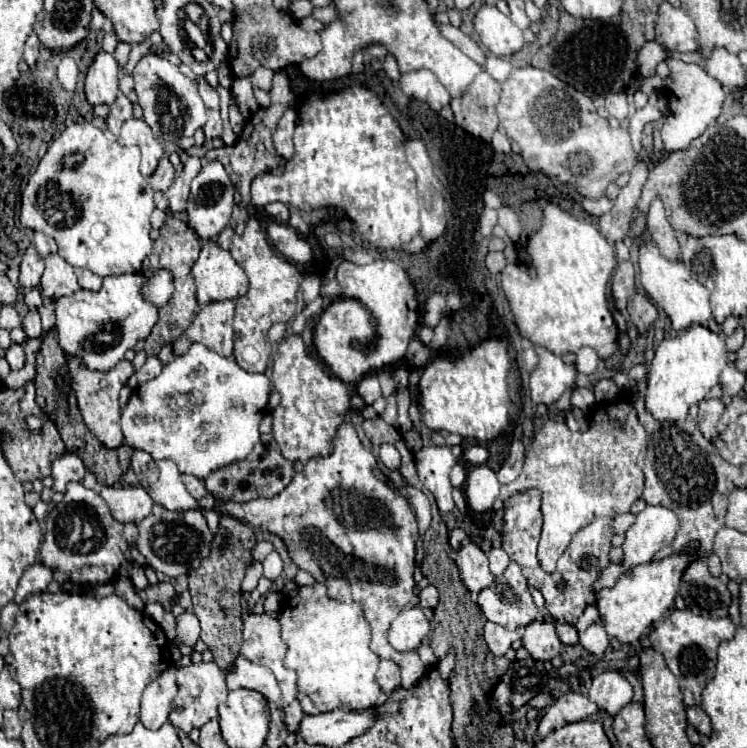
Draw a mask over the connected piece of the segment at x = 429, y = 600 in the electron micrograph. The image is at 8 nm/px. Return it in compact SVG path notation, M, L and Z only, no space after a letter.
M427 586L427 588L423 588L421 592L419 592L419 604L421 604L421 608L435 608L437 606L437 602L439 602L439 598L437 598L439 594L437 594L437 588L435 586Z

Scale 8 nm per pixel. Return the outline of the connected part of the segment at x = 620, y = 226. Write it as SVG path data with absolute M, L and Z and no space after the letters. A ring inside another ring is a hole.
M637 162L635 168L631 170L631 180L627 186L621 188L615 206L611 208L611 212L603 214L599 218L599 232L609 240L609 242L617 242L623 240L625 234L629 232L629 222L631 222L631 214L635 204L639 202L641 196L641 188L647 180L649 174L649 166L645 162Z

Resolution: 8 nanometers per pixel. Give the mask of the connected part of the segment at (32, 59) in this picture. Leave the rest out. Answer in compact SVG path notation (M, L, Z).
M33 32L33 34L27 38L27 42L25 42L25 62L27 62L29 66L35 66L37 56L39 56L39 48L41 48L41 42L39 42L37 34Z

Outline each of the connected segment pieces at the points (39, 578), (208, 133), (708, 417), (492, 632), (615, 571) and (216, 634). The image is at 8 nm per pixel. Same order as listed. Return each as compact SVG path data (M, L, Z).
M35 562L35 564L27 566L21 580L19 580L19 586L15 590L15 602L21 604L29 594L37 594L37 592L47 590L51 580L53 580L53 570L47 568L45 564Z
M209 110L207 112L207 116L209 116L209 120L205 122L205 126L203 126L203 132L205 132L205 140L209 142L209 140L213 140L213 138L217 138L217 136L221 136L221 116L219 116L219 110Z
M709 398L699 402L699 428L703 436L711 442L717 440L717 422L725 410L725 404L721 398Z
M495 622L485 624L485 642L487 642L489 650L493 654L497 654L497 656L505 654L515 640L523 638L523 634L525 634L525 626L515 628L515 630L507 630L507 628L503 628L503 626L495 624Z
M609 564L609 568L605 568L605 572L601 574L601 580L597 580L597 584L593 584L595 592L605 588L605 586L613 586L623 574L625 574L625 566L623 564Z
M221 516L219 532L213 538L211 554L201 562L197 572L189 576L189 592L195 616L201 622L201 640L209 646L215 662L225 670L237 656L243 642L241 636L241 580L251 564L251 548L255 544L253 530L237 518Z

